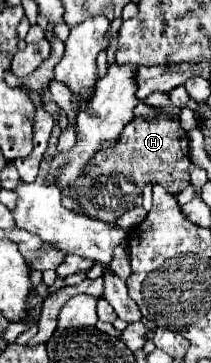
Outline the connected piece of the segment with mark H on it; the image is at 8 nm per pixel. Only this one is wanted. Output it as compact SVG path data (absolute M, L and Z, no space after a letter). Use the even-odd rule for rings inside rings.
M159 109L159 115L153 121L135 117L121 133L117 143L109 149L103 149L93 157L79 185L79 203L83 215L99 217L103 221L113 221L125 211L139 207L143 201L145 185L163 185L171 195L181 193L189 185L189 139L181 129L179 119L171 119Z

